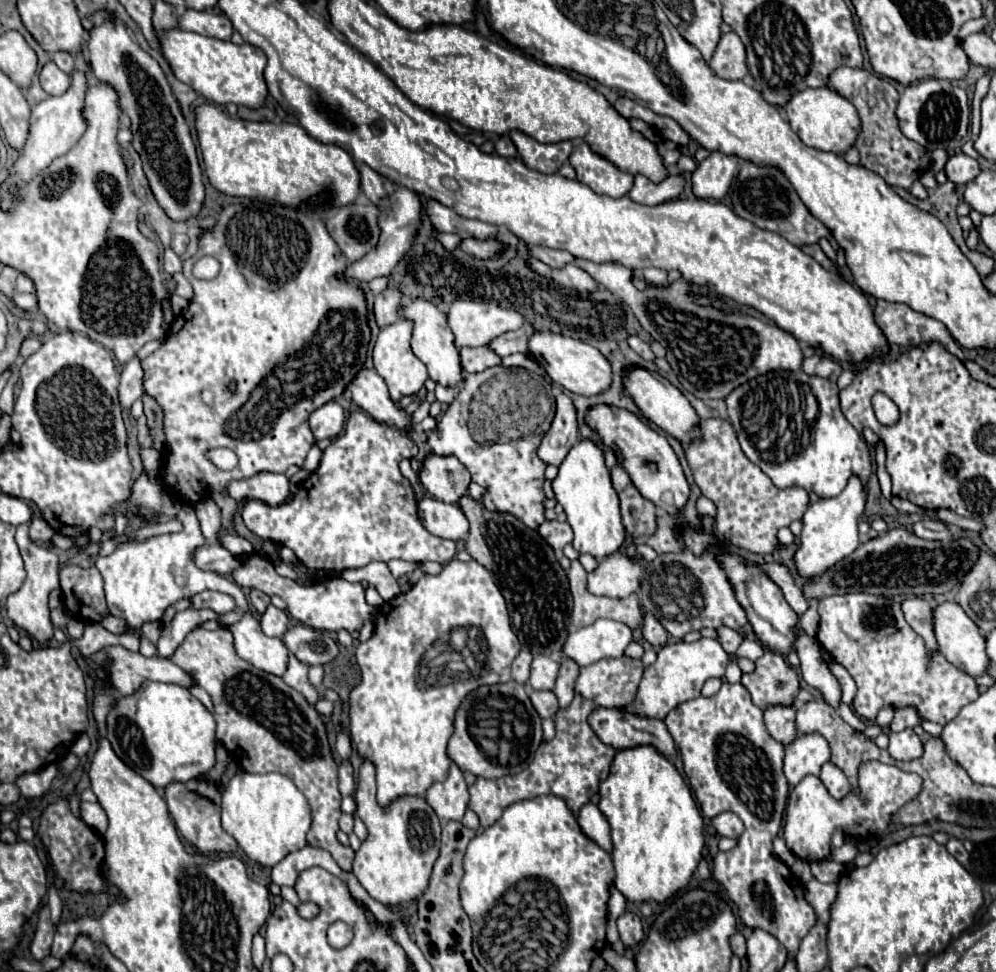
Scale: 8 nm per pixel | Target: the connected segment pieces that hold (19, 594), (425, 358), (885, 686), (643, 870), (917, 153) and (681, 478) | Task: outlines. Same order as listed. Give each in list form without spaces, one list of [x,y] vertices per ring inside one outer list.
[[[20,525],[16,527],[16,543],[20,547],[20,553],[24,557],[24,565],[26,565],[26,581],[24,585],[12,593],[6,601],[6,611],[8,611],[8,617],[12,619],[12,623],[26,631],[32,639],[36,639],[40,645],[50,641],[54,637],[54,625],[50,621],[50,609],[48,609],[48,595],[52,589],[58,589],[60,583],[58,583],[58,571],[60,571],[60,565],[58,565],[58,555],[46,547],[38,547],[30,537],[28,537],[28,525]]]
[[[416,299],[412,305],[402,309],[402,317],[414,321],[414,333],[412,333],[412,351],[414,355],[426,365],[428,375],[434,383],[440,383],[444,387],[456,387],[464,381],[464,371],[460,367],[460,353],[454,345],[454,335],[448,327],[448,319],[442,311],[438,311],[430,301]]]
[[[846,593],[824,597],[818,605],[820,629],[818,643],[828,655],[846,667],[858,685],[854,711],[874,723],[880,709],[914,707],[920,719],[946,725],[958,711],[980,695],[976,681],[952,667],[940,651],[928,655],[924,639],[906,623],[898,601],[868,593]]]
[[[640,745],[640,747],[630,747],[630,749],[618,749],[610,767],[610,775],[606,781],[600,783],[600,811],[606,815],[610,829],[612,829],[612,841],[614,841],[614,851],[612,851],[612,861],[616,869],[614,885],[618,891],[630,899],[630,901],[666,901],[670,899],[676,891],[684,889],[696,871],[704,847],[704,837],[702,837],[702,815],[692,799],[692,793],[674,767],[670,759],[666,759],[656,747],[652,745]]]
[[[838,67],[836,71],[832,71],[832,75],[828,77],[828,87],[846,97],[860,115],[862,129],[854,143],[860,151],[860,163],[870,171],[882,175],[888,185],[910,189],[910,185],[928,171],[930,151],[902,135],[896,119],[896,105],[900,97],[896,87],[866,69],[852,67]]]
[[[596,405],[588,411],[586,417],[588,425],[598,431],[602,441],[610,447],[616,447],[616,453],[620,455],[620,465],[628,471],[632,483],[638,487],[642,497],[652,501],[656,507],[662,507],[666,511],[672,511],[672,515],[682,513],[688,497],[690,497],[690,485],[686,481],[686,475],[682,471],[682,465],[668,445],[666,437],[650,429],[644,421],[640,421],[634,413],[618,407],[608,405]]]

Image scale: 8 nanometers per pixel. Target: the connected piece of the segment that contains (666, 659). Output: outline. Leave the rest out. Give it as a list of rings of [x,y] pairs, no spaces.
[[[702,637],[694,643],[684,643],[684,641],[668,643],[668,645],[660,647],[656,663],[646,667],[638,695],[636,695],[634,703],[628,705],[626,709],[630,709],[632,713],[638,713],[638,715],[664,719],[668,715],[668,711],[674,709],[676,705],[698,697],[706,679],[710,679],[710,677],[722,679],[726,673],[728,661],[730,661],[728,653],[722,649],[722,645],[716,639]]]

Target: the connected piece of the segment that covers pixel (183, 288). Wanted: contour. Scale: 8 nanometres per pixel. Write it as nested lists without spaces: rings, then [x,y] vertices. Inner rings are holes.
[[[174,273],[172,277],[174,277],[174,279],[176,279],[176,283],[178,283],[176,293],[178,293],[178,295],[182,295],[182,297],[186,297],[186,299],[190,299],[190,297],[192,297],[192,289],[190,289],[190,283],[186,281],[186,277],[184,277],[182,273]]]

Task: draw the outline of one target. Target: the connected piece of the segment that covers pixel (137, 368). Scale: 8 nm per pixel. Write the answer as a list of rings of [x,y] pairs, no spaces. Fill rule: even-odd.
[[[134,357],[132,361],[128,361],[122,369],[122,375],[120,375],[120,403],[126,409],[130,409],[130,405],[136,401],[136,399],[142,399],[144,395],[144,385],[142,385],[142,377],[144,377],[144,369],[142,369],[142,363],[138,357]]]

